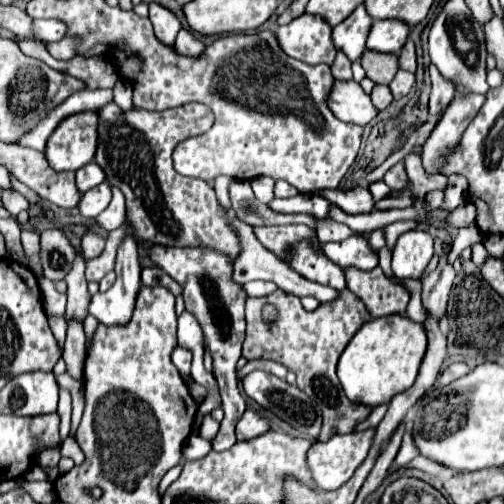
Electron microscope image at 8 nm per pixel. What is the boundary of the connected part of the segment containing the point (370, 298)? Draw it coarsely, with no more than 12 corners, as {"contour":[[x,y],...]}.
{"contour":[[380,268],[346,270],[372,316],[404,314],[410,294]]}

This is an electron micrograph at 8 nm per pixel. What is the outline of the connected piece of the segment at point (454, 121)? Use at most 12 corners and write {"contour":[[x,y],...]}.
{"contour":[[454,96],[424,144],[422,162],[440,172],[444,156],[478,114],[484,96]]}

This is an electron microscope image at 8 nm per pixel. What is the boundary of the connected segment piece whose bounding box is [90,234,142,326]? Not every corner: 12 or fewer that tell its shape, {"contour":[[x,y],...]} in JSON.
{"contour":[[136,240],[118,248],[116,282],[94,294],[90,314],[126,326],[142,288]]}

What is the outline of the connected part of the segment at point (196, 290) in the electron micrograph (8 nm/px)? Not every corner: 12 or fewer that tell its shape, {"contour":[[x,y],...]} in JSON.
{"contour":[[154,246],[150,258],[184,286],[214,358],[224,420],[212,450],[236,444],[246,404],[236,362],[242,286],[216,250]]}

